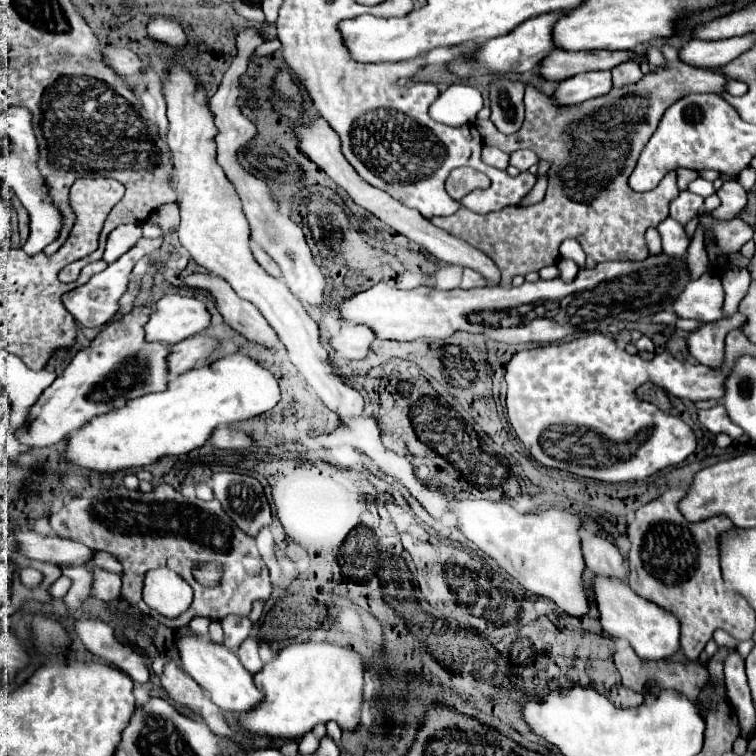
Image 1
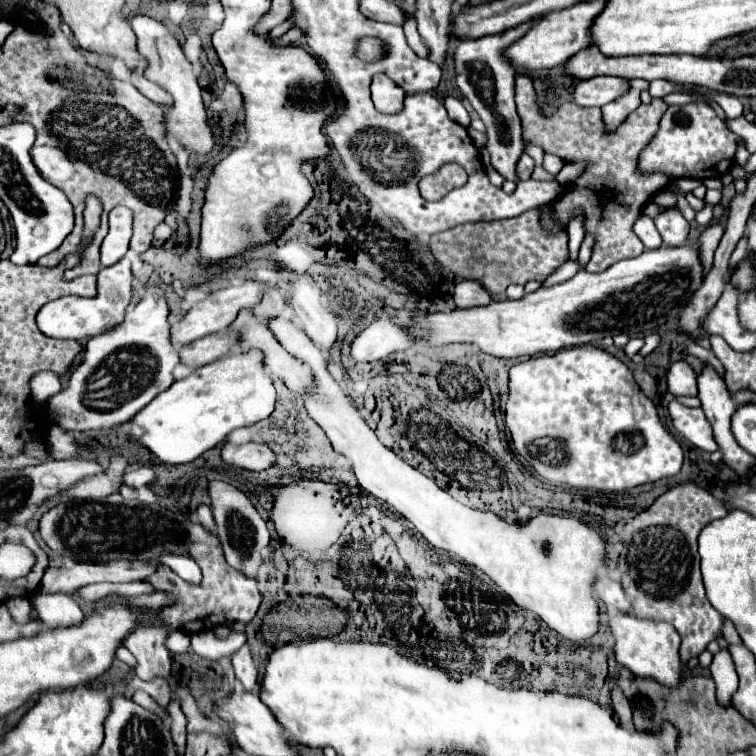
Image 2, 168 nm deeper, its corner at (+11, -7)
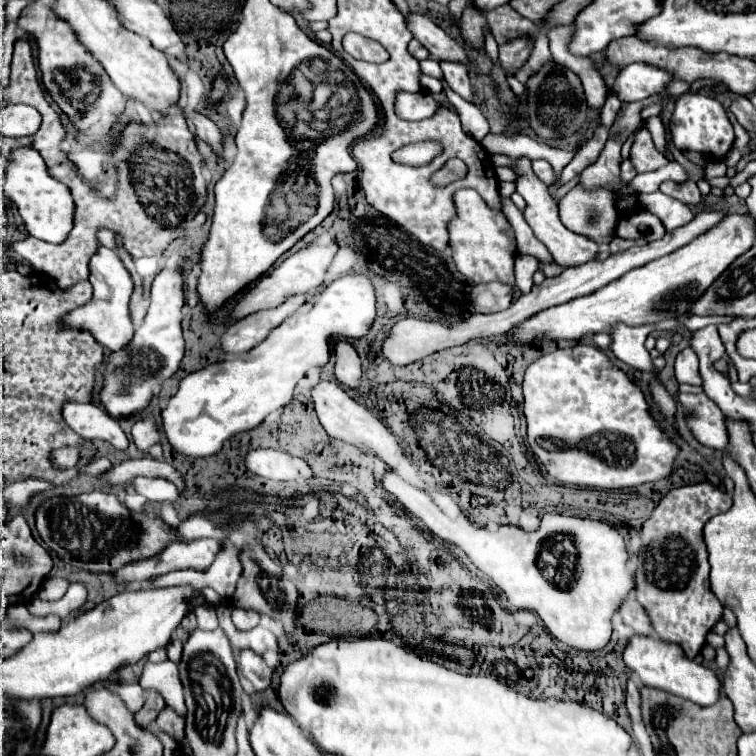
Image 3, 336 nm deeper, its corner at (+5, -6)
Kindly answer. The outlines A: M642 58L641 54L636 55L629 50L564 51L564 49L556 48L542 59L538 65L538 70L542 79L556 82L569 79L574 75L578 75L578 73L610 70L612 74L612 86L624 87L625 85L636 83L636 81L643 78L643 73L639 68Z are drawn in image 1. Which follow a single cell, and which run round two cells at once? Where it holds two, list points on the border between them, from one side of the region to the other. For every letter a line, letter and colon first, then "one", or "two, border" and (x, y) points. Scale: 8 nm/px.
A: two, border (638, 63), (634, 59), (627, 59), (609, 69)

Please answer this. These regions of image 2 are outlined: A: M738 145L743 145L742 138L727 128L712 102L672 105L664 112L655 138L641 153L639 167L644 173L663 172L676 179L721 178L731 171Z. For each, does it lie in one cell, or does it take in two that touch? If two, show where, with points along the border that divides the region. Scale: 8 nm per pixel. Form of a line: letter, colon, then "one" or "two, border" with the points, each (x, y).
A: one

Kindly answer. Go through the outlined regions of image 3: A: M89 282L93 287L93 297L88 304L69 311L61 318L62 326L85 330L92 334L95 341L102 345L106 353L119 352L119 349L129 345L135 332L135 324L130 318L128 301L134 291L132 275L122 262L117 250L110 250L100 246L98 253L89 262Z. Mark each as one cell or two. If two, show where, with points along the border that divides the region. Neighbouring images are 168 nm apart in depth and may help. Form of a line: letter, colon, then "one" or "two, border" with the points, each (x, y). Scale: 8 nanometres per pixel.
A: one

